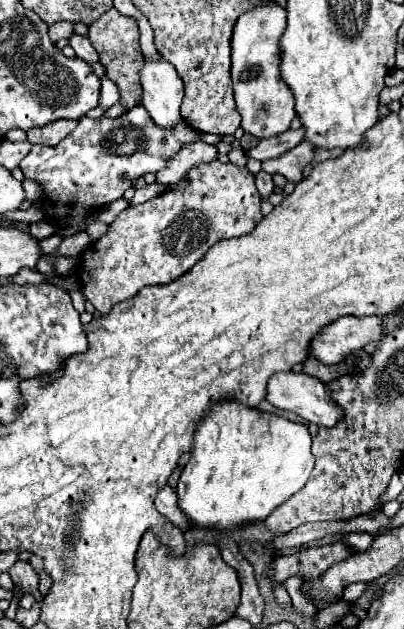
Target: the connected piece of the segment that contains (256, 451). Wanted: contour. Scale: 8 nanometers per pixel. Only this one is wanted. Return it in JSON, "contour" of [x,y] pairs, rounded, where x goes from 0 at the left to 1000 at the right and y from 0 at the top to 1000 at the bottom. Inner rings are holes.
{"contour":[[[569,636],[525,642],[485,680],[475,728],[436,773],[441,808],[465,824],[470,839],[495,843],[584,843],[604,833],[658,827],[678,808],[748,779],[757,763],[772,757],[777,722],[767,719],[767,709],[772,693],[752,674],[693,665],[668,655],[644,655],[634,649],[609,649],[604,642]]]}

